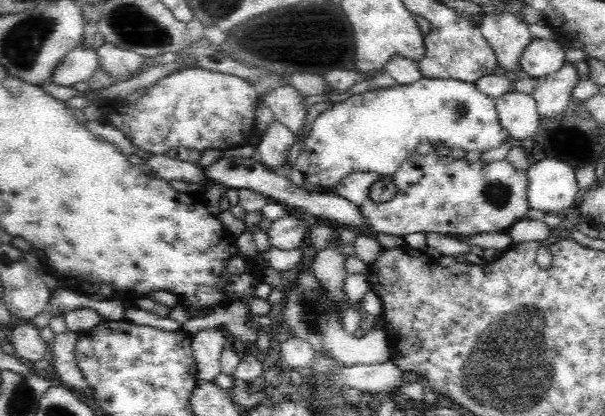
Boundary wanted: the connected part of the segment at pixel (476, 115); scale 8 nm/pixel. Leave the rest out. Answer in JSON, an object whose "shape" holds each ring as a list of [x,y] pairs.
{"shape":[[[422,78],[408,85],[395,85],[377,88],[359,94],[346,95],[339,102],[332,102],[332,107],[317,115],[310,125],[310,133],[305,137],[302,151],[309,155],[309,168],[305,173],[307,183],[332,189],[340,179],[352,173],[368,172],[379,175],[392,175],[410,157],[416,154],[420,143],[442,145],[450,149],[463,149],[465,153],[482,153],[504,145],[511,135],[502,127],[496,109],[496,97],[480,91],[474,82],[457,79]]]}

